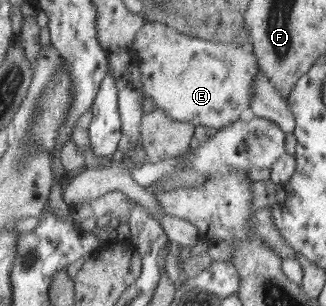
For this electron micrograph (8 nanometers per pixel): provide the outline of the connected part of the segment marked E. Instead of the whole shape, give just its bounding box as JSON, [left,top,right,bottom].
[131,21,260,129]

